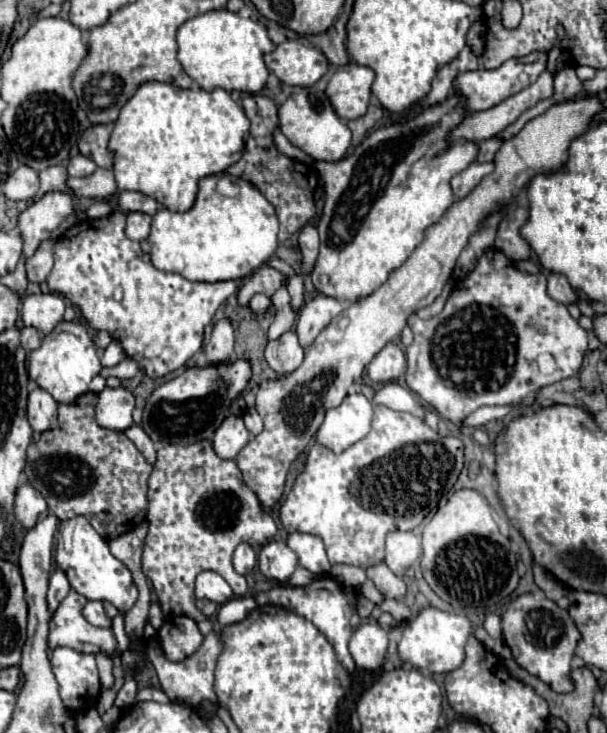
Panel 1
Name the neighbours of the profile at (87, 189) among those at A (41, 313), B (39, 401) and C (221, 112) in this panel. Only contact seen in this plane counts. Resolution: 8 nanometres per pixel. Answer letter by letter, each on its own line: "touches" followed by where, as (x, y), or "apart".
A: apart
B: apart
C: touches (114, 180)

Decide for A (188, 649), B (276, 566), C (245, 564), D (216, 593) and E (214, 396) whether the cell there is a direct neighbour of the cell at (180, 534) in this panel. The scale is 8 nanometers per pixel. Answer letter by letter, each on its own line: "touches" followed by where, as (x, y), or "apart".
A: touches (183, 614)
B: touches (265, 542)
C: touches (232, 557)
D: touches (218, 574)
E: touches (185, 444)

